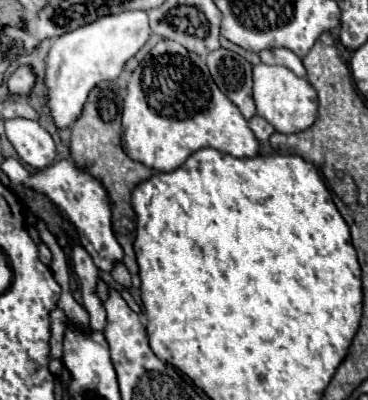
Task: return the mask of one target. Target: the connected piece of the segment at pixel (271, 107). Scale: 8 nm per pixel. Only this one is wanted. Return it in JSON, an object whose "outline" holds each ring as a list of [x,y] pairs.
{"outline":[[[260,63],[254,67],[254,103],[258,115],[272,123],[280,133],[300,133],[308,129],[318,115],[318,97],[314,87],[282,65]]]}

